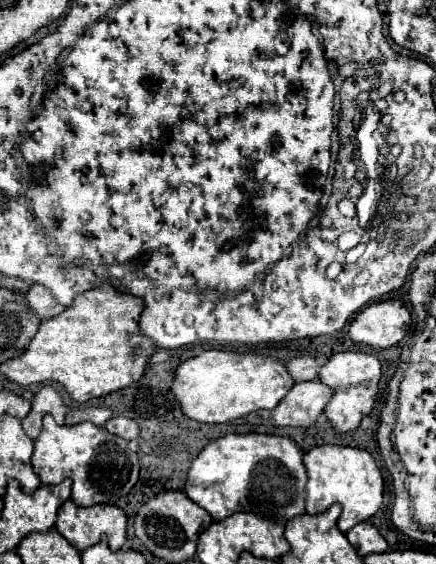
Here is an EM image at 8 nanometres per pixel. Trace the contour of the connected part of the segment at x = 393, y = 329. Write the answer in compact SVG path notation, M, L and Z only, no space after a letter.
M378 300L362 308L350 324L350 338L374 348L400 342L412 328L410 310L402 300Z

